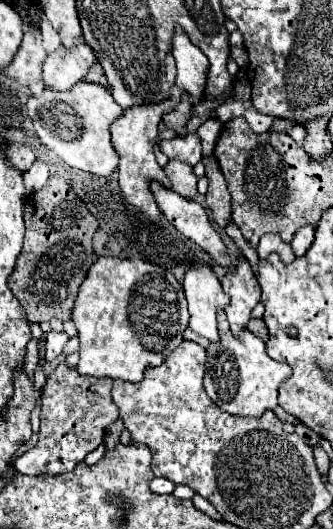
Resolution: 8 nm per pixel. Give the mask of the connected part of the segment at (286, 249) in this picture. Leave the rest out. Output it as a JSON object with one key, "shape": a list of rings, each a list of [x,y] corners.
{"shape":[[[265,234],[265,236],[261,238],[261,242],[259,242],[257,252],[259,252],[259,256],[269,256],[271,252],[275,252],[275,254],[281,256],[281,260],[283,260],[285,264],[291,264],[291,262],[295,260],[295,254],[293,254],[291,246],[285,244],[277,234]]]}

